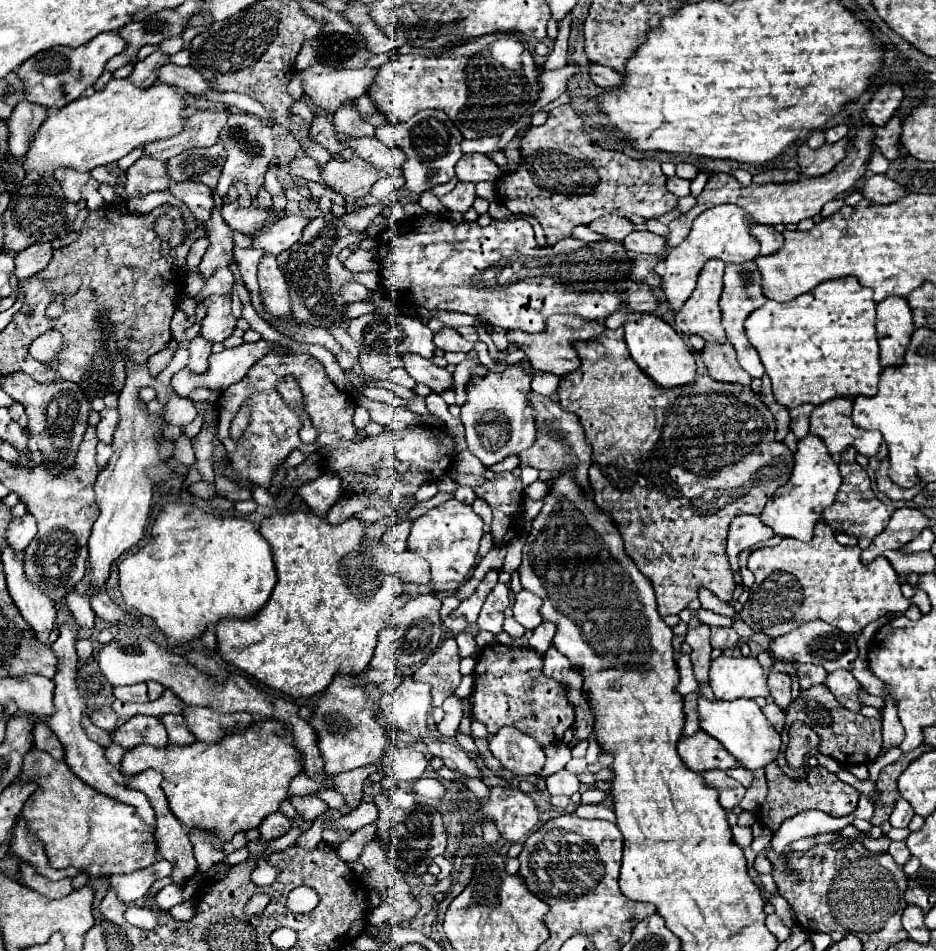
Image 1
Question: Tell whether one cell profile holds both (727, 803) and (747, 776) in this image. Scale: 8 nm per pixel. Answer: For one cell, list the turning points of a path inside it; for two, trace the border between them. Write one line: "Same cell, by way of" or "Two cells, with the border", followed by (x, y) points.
Two cells, with the border (727, 775), (741, 783), (747, 789)

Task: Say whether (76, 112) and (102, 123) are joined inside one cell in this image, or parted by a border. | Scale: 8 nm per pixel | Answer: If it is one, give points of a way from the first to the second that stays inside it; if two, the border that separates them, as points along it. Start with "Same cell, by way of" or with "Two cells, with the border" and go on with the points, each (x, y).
Same cell, by way of (85, 129)

